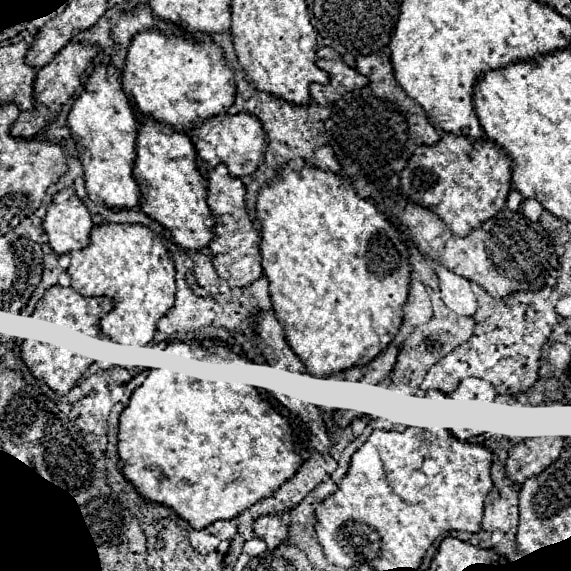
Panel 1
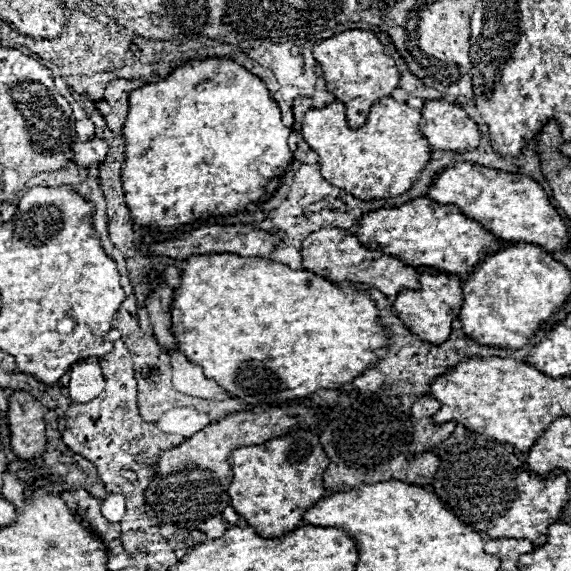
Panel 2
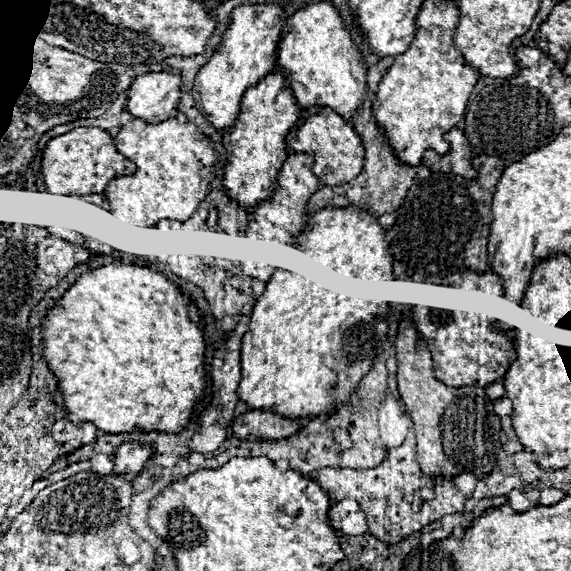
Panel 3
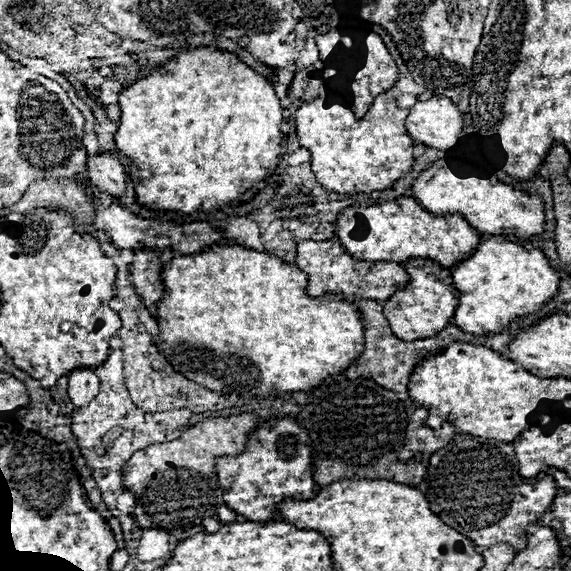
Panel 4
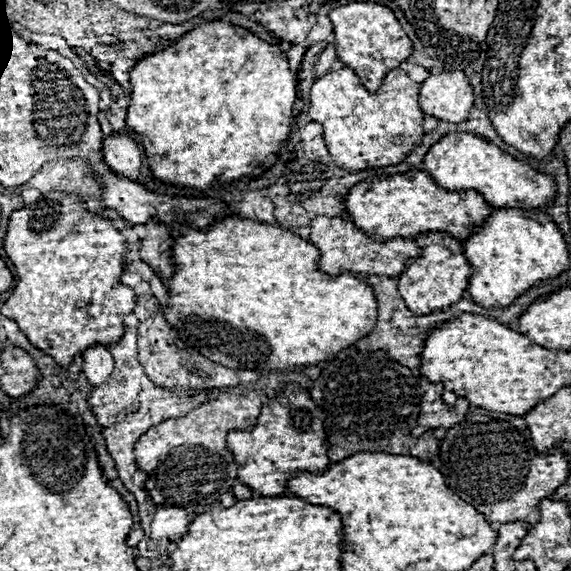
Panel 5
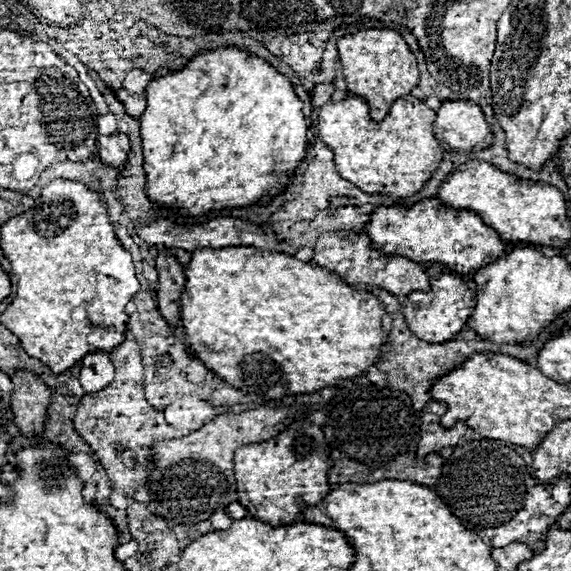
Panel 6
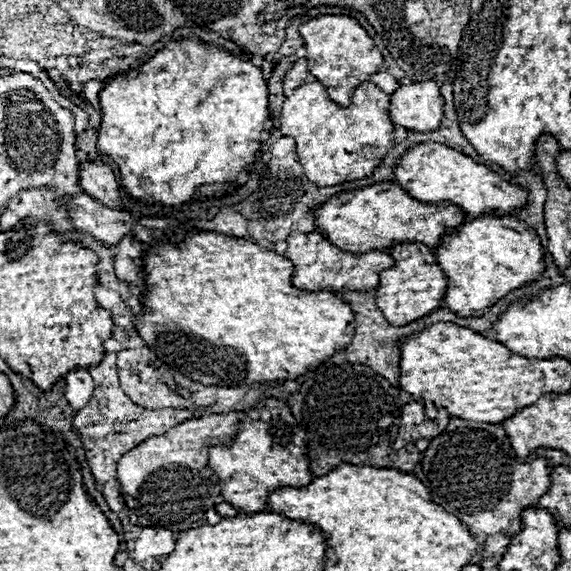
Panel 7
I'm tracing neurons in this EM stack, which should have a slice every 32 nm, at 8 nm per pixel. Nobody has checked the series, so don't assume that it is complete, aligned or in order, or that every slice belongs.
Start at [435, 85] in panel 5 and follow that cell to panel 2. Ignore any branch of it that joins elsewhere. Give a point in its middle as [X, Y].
[446, 126]

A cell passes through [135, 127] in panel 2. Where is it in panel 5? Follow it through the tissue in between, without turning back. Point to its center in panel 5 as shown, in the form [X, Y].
[220, 101]

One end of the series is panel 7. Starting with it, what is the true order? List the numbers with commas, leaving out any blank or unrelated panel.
7, 5, 4, 3, 6, 1, 2

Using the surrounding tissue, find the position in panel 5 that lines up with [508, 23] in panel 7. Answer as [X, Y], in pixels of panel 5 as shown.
[538, 14]

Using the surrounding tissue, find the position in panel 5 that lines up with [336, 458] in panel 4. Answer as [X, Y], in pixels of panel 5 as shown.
[351, 434]

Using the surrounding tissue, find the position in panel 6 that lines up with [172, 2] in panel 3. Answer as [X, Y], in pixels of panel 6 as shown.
[556, 127]

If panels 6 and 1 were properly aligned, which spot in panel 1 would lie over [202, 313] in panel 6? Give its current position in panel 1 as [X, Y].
[366, 339]

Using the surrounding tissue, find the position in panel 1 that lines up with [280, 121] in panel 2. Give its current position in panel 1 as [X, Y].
[146, 382]

